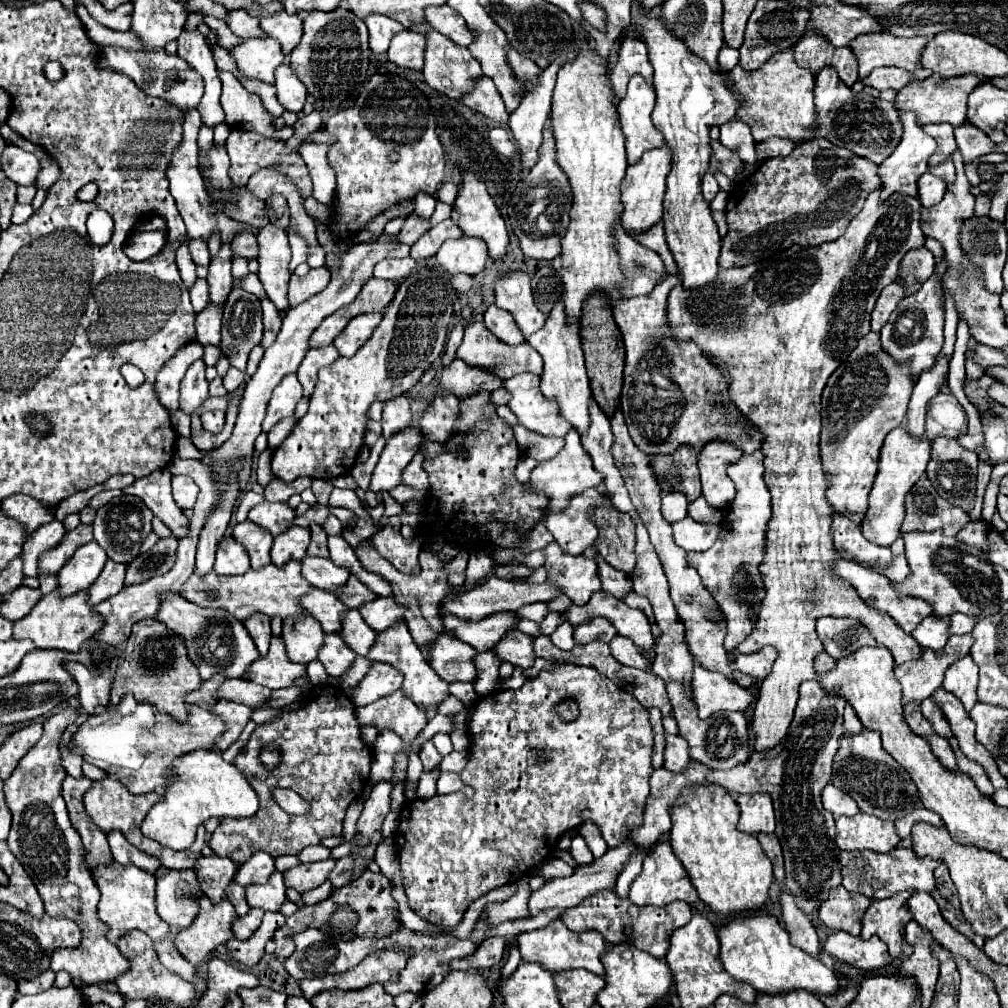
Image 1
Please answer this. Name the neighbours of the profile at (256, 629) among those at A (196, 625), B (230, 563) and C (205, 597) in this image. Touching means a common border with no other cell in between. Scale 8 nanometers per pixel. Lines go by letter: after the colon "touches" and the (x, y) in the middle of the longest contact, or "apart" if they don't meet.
A: touches (251, 637)
B: apart
C: touches (257, 613)

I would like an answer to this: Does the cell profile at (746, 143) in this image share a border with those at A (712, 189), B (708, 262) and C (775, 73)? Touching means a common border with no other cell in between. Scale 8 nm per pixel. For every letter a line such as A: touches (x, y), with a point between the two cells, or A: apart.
A: apart
B: touches (726, 121)
C: touches (749, 127)

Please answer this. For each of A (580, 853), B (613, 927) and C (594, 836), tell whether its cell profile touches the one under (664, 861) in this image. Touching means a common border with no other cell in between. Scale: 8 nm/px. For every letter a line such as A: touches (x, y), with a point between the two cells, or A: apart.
A: apart
B: touches (662, 905)
C: apart

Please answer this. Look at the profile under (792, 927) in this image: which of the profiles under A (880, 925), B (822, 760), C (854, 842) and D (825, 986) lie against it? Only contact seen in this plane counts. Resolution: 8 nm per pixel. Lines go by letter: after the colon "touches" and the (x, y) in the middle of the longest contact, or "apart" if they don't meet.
A: apart
B: touches (789, 892)
C: apart
D: touches (797, 946)

